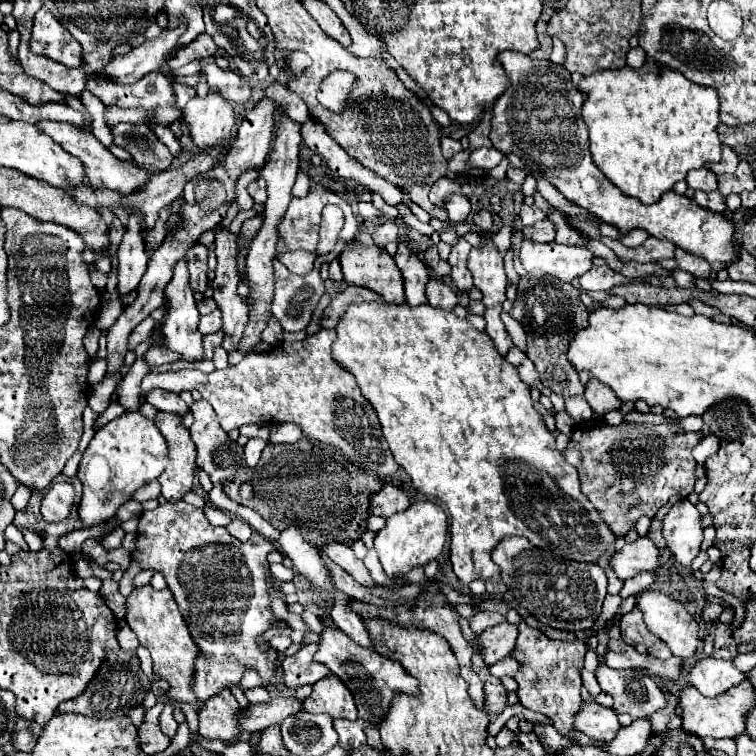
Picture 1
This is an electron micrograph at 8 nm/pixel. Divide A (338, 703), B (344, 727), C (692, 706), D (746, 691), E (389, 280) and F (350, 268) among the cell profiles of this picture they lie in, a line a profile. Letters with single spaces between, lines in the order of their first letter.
A
B
C D
E F

